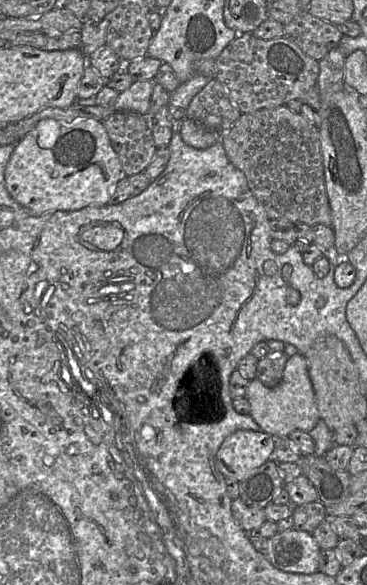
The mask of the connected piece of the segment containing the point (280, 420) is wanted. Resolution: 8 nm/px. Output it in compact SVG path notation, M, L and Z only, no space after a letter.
M297 353L288 358L283 376L279 384L273 388L266 387L259 379L254 378L250 381L246 398L250 403L250 416L260 426L261 430L274 437L288 437L296 430L310 432L320 420L319 412L315 402L315 393L309 377L307 360L301 353Z

